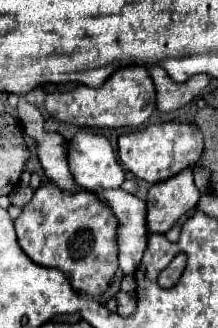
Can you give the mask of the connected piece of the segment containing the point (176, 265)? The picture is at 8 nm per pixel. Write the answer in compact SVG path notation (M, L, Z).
M179 252L179 254L171 260L171 264L159 275L158 284L162 288L171 288L173 284L177 284L179 276L181 276L181 272L183 272L183 268L185 268L185 262L187 262L187 256L185 256L183 252Z

